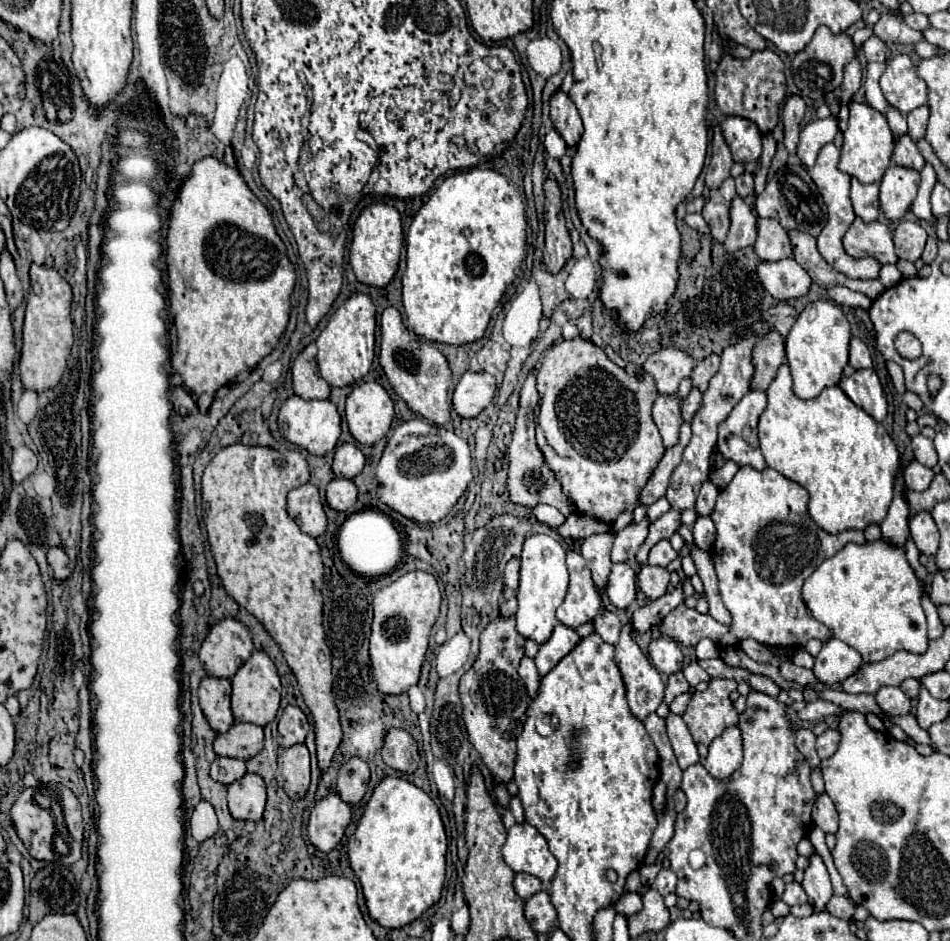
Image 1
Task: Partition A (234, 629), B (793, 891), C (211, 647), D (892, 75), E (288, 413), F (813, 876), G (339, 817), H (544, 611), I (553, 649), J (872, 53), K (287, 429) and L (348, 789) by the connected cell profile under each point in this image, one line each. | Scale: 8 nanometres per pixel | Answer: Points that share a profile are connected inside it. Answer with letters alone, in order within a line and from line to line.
A C
B
D
E K
F
G
H
I
J
L

